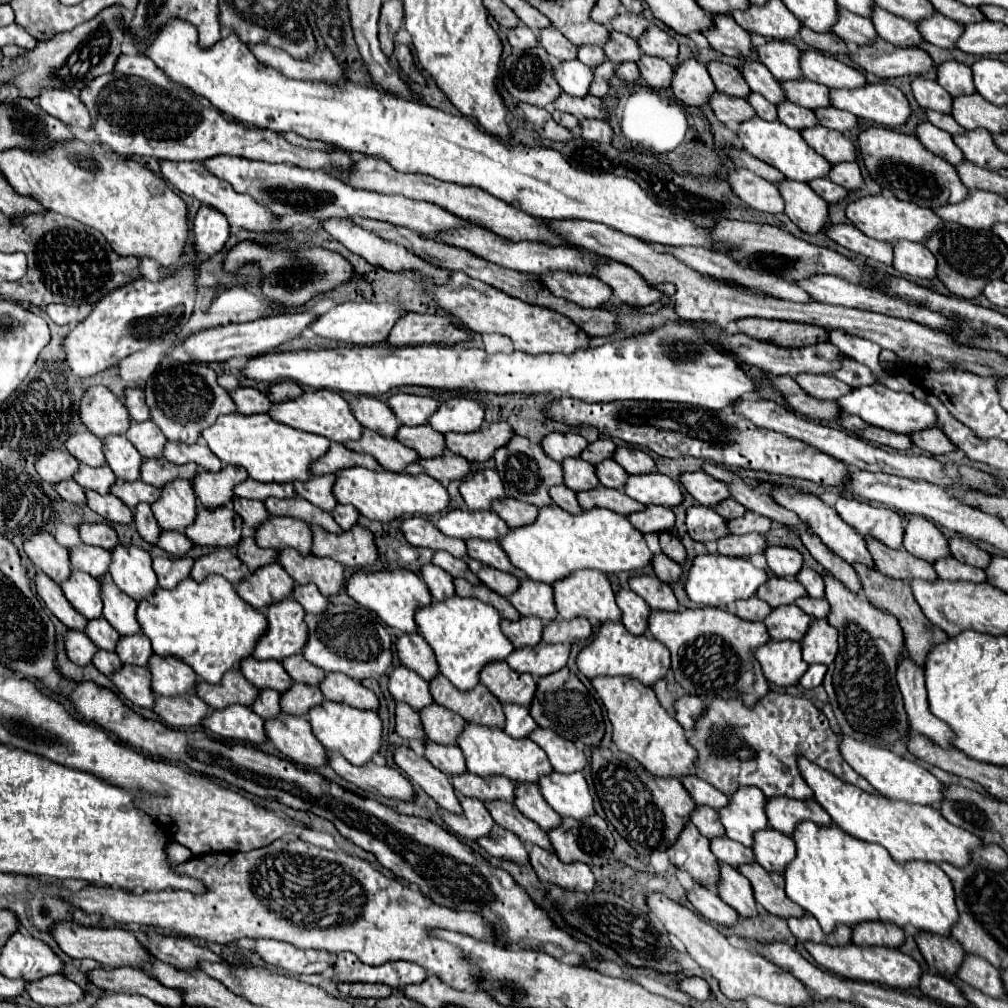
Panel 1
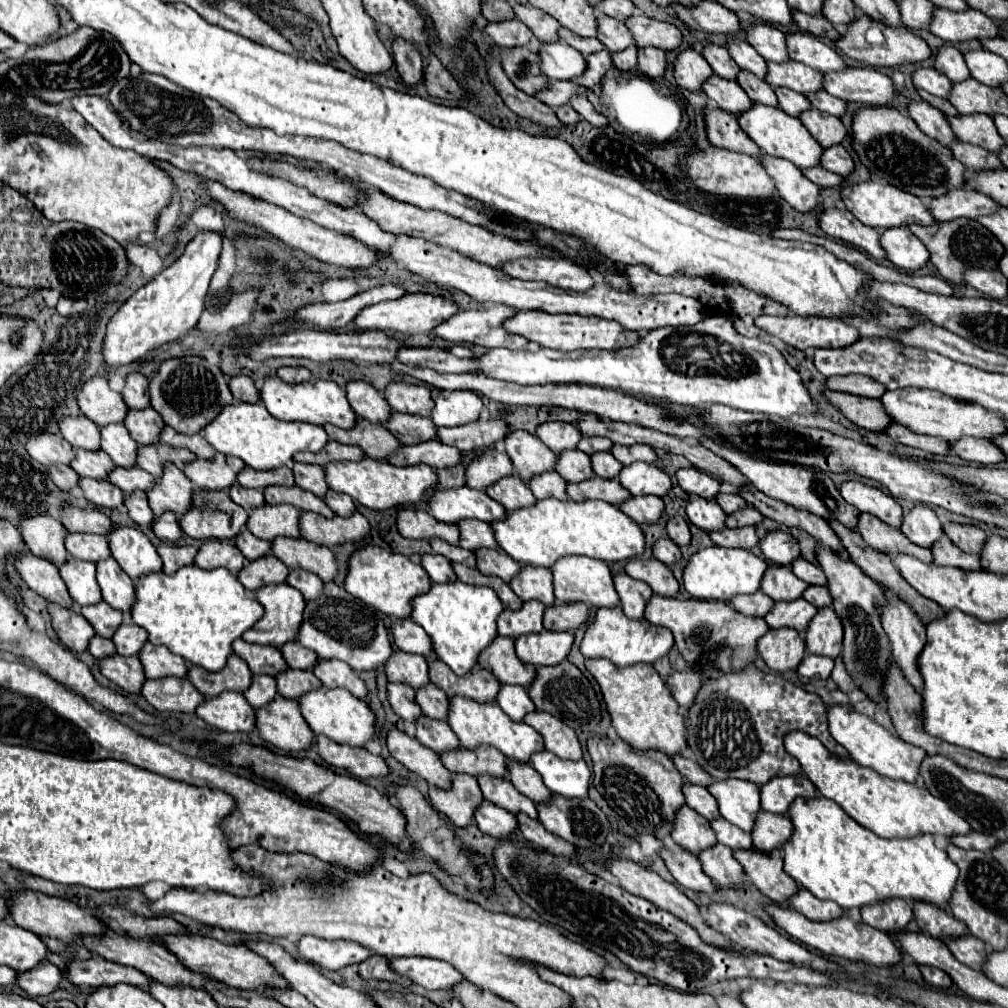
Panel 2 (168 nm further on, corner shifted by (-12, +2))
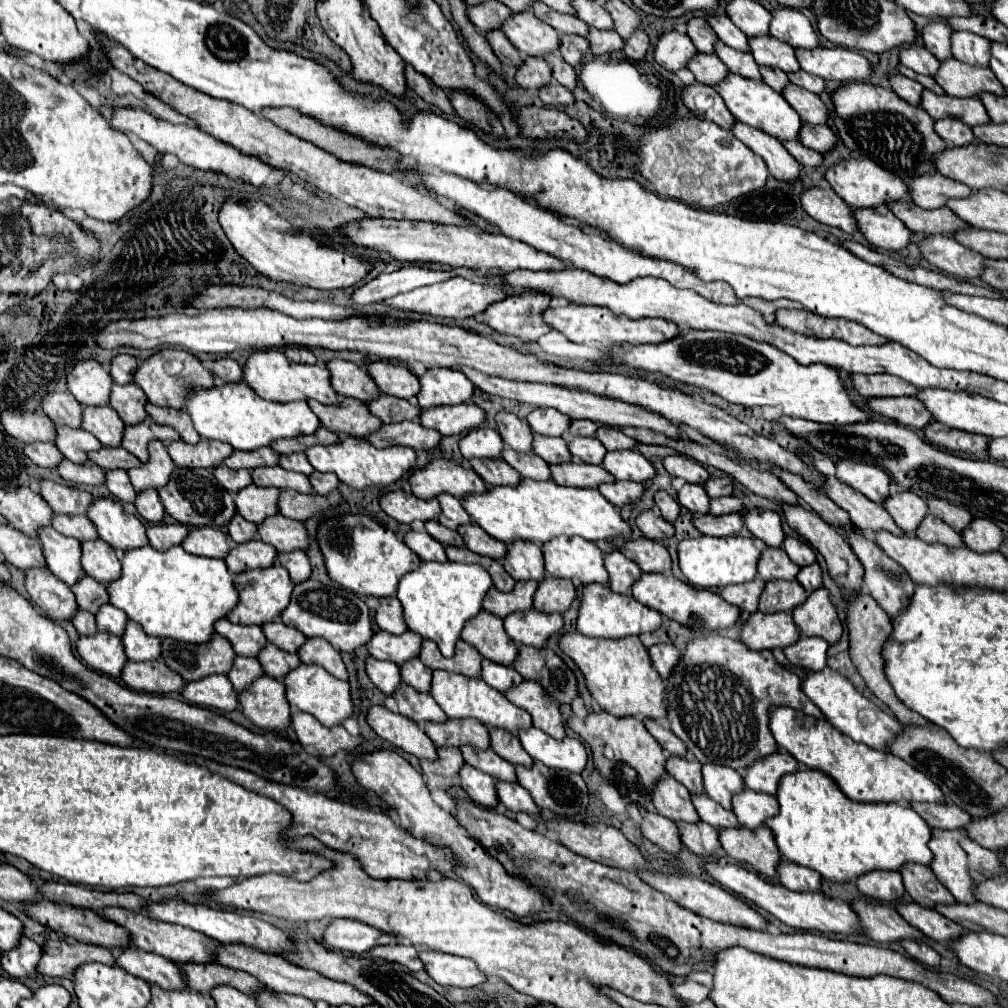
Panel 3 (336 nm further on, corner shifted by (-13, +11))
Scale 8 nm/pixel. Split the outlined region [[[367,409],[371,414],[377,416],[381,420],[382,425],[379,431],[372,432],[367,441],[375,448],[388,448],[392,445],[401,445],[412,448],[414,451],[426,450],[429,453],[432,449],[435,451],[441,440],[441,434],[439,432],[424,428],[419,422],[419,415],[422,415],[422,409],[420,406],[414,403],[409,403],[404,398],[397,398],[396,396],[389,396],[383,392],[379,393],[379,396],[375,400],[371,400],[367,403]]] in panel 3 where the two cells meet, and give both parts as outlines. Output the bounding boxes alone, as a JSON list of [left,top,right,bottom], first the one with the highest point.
[[367,392,422,424],[367,421,441,451]]

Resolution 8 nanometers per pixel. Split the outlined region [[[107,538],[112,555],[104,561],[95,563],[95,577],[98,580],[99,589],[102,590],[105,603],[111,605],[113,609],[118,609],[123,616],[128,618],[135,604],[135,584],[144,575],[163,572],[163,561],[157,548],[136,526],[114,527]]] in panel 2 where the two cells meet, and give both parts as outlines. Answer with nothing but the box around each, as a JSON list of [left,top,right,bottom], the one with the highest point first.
[[107,526,163,583],[95,557,136,617]]

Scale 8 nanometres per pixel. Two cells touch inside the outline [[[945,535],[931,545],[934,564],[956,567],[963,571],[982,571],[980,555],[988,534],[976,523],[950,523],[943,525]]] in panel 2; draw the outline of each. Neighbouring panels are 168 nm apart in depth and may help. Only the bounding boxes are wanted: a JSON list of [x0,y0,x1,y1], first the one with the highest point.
[[943,522,989,556],[931,534,982,571]]

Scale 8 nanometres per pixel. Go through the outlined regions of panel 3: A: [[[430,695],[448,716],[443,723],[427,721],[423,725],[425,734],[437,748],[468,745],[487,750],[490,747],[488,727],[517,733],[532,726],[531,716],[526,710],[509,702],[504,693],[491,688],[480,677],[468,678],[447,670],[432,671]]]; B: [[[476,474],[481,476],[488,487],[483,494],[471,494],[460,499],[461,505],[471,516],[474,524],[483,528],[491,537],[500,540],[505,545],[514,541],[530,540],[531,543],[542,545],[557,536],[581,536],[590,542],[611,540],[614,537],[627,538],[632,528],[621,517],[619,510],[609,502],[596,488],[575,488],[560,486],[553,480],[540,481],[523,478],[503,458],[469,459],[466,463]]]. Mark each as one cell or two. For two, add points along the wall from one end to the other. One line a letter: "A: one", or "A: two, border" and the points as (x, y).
A: two, border (448, 718), (471, 717), (487, 727)
B: two, border (521, 476), (514, 485), (493, 485), (488, 487)

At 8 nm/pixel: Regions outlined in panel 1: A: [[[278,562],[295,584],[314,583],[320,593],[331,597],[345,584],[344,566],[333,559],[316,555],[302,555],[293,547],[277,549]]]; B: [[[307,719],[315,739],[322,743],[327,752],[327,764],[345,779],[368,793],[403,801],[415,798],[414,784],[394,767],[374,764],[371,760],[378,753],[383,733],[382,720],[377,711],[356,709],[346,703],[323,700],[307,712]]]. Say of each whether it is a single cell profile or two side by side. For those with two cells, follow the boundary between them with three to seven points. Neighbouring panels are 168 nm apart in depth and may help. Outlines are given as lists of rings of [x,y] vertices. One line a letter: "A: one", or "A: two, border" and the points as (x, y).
A: one
B: two, border (327, 752), (336, 751), (354, 764), (370, 760)

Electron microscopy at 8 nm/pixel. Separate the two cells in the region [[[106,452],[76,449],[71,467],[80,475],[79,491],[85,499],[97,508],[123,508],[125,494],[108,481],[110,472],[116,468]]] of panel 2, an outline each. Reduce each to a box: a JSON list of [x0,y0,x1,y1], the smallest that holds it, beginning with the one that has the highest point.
[[71,449,116,481],[79,478,125,509]]

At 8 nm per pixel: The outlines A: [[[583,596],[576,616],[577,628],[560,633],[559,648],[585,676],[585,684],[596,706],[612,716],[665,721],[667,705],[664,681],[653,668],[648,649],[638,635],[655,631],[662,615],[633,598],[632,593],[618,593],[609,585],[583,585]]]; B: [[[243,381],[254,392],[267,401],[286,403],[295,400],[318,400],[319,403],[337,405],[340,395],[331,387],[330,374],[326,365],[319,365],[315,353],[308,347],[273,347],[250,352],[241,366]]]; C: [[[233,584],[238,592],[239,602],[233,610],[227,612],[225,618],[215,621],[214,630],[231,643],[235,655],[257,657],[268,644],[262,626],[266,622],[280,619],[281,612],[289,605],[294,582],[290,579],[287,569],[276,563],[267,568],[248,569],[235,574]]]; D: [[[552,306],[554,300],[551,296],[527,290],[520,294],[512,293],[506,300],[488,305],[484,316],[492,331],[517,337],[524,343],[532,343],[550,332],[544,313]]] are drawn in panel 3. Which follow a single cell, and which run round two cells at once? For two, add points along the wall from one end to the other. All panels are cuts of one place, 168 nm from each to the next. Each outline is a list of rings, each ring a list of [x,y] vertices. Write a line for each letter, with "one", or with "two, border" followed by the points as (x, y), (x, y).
A: two, border (576, 630), (585, 635), (603, 638), (621, 638), (624, 635), (632, 634), (637, 636)
B: two, border (282, 348), (283, 353), (295, 362), (309, 364), (316, 362)
C: two, border (224, 618), (232, 623), (254, 623), (261, 627)
D: one

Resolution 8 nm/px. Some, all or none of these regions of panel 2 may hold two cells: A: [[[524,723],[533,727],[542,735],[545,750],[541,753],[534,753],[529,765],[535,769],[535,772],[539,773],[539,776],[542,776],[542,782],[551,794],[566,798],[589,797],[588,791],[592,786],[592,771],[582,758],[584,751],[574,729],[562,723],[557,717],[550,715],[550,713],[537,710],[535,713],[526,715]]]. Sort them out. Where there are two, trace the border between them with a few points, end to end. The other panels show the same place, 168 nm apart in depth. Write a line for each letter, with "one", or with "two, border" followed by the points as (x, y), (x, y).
A: two, border (545, 750), (549, 750), (561, 758), (582, 760)

